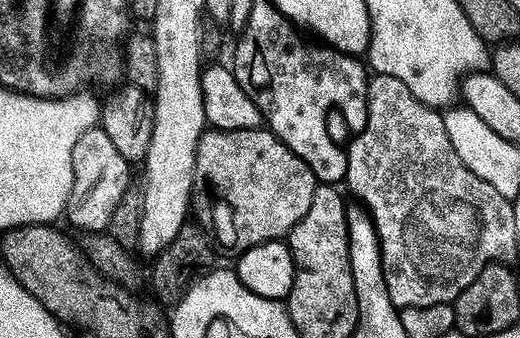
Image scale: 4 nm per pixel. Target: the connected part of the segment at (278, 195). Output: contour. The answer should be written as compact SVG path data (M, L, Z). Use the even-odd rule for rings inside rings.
M209 128L198 143L190 209L200 228L210 234L219 248L221 245L224 249L243 251L252 245L287 238L294 223L306 215L317 184L314 171L310 171L307 163L294 155L294 151L290 151L290 147L286 147L286 143L282 143L271 129Z

